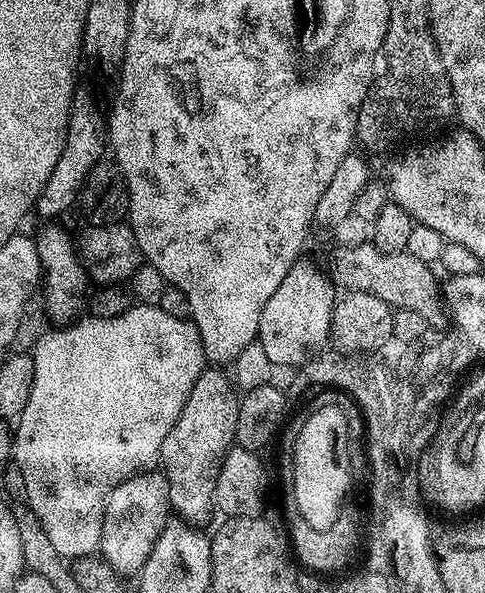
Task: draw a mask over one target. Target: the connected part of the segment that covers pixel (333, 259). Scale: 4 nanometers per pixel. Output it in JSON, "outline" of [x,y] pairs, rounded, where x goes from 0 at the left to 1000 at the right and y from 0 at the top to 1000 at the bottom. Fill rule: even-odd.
{"outline":[[[767,408],[713,411],[682,428],[676,464],[699,487],[775,496],[775,503],[792,503],[806,519],[858,523],[858,530],[874,530],[887,543],[895,540],[903,519],[907,526],[907,492],[901,481],[895,482],[893,455],[866,433],[845,430],[843,423],[788,425]]]}

